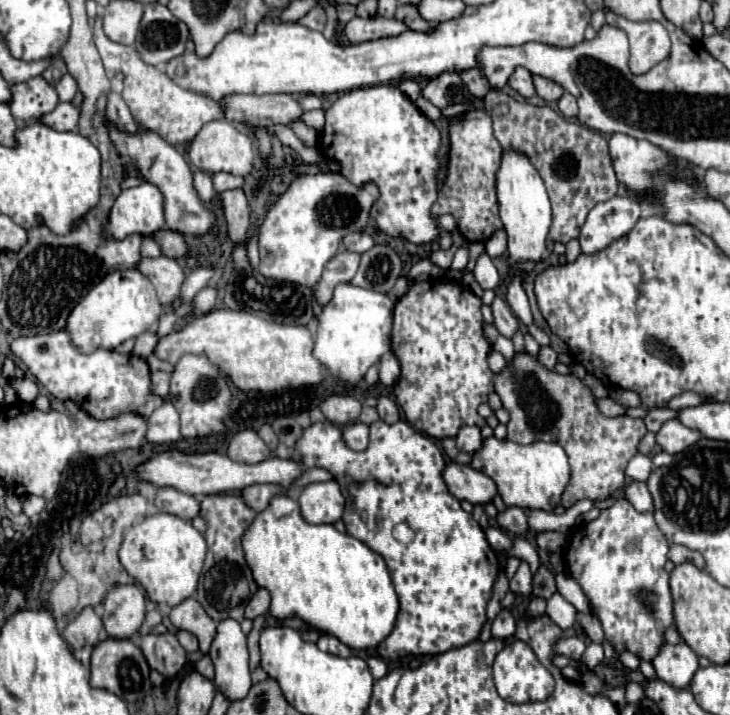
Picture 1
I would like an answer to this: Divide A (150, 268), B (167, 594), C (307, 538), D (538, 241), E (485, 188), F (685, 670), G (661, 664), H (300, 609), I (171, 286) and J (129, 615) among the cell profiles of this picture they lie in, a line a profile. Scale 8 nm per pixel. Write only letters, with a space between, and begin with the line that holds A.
A I
B
C H
D
E
F G
J

